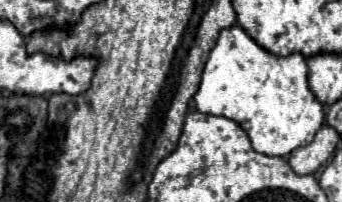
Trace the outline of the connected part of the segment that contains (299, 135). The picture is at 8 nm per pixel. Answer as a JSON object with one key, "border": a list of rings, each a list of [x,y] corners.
{"border":[[[239,25],[219,33],[193,99],[201,113],[235,121],[249,135],[253,149],[269,157],[287,157],[293,149],[309,145],[325,121],[323,105],[307,85],[305,57],[271,55]]]}

